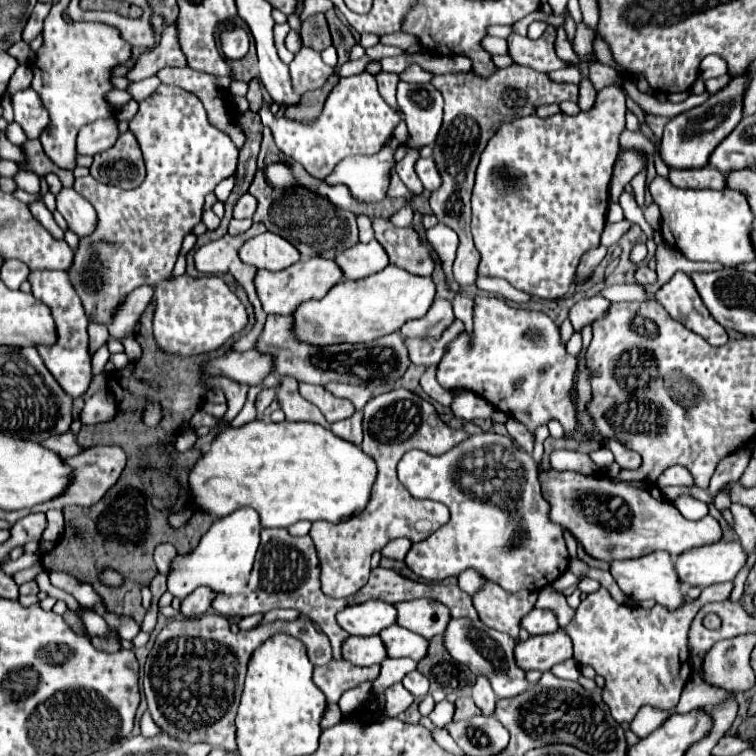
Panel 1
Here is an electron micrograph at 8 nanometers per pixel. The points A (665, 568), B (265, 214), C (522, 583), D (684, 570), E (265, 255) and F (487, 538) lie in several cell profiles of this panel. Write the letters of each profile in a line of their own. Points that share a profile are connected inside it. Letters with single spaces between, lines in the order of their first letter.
A
B
C F
D
E

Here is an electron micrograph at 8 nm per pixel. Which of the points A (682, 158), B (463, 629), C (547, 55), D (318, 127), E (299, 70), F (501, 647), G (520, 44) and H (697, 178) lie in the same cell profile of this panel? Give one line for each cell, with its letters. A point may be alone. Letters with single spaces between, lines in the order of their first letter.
A
B F
C G
D
E
H

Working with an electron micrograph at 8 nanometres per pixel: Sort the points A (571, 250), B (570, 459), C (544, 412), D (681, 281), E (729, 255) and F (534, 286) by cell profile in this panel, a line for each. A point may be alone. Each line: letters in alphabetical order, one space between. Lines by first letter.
A F
B
C
D
E

